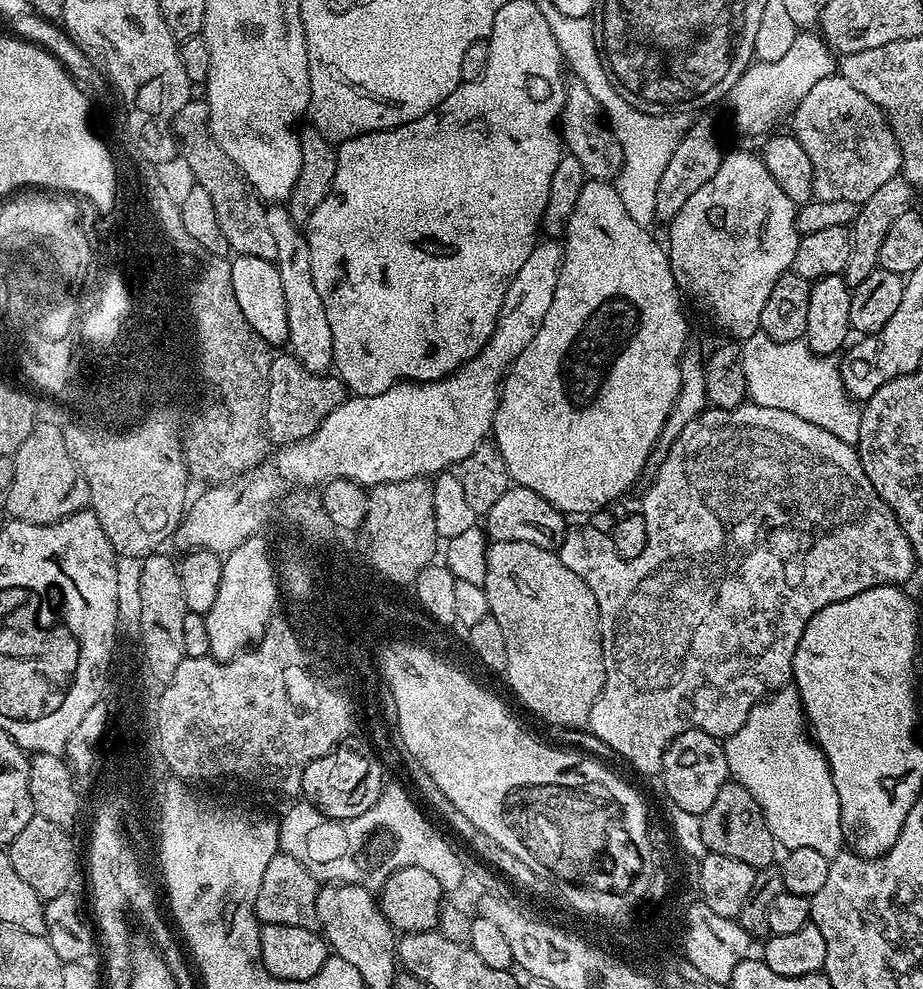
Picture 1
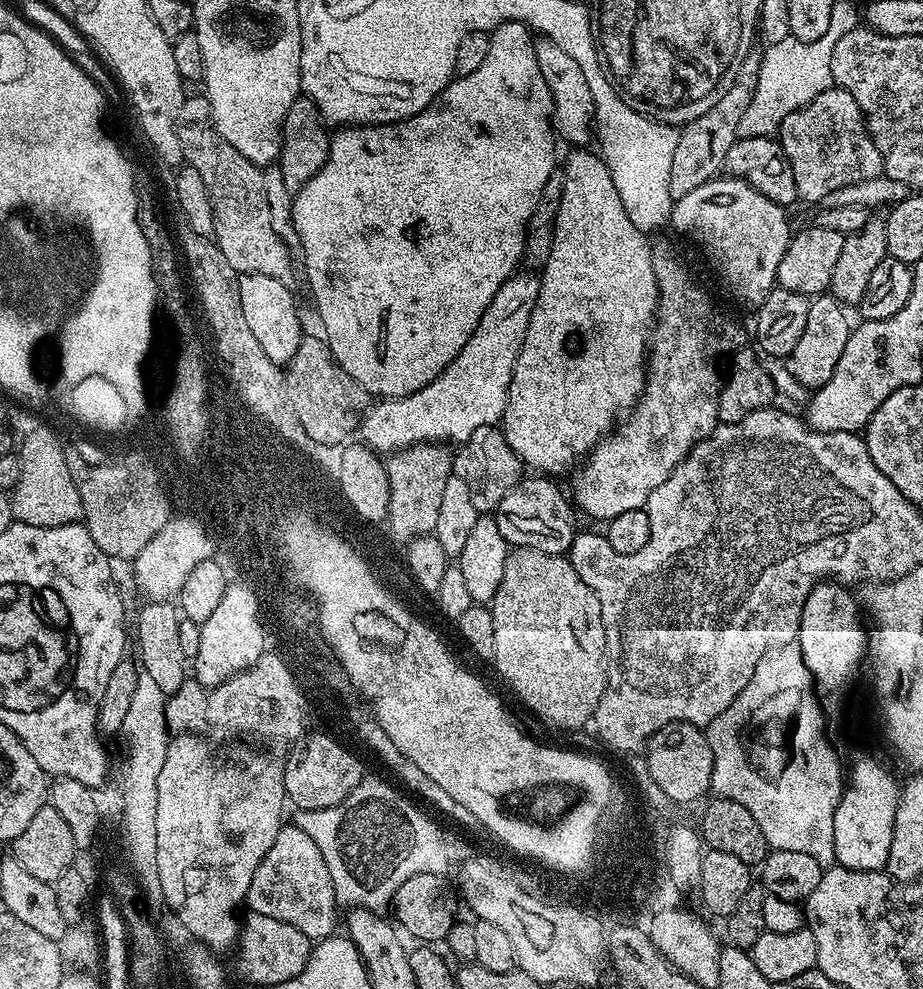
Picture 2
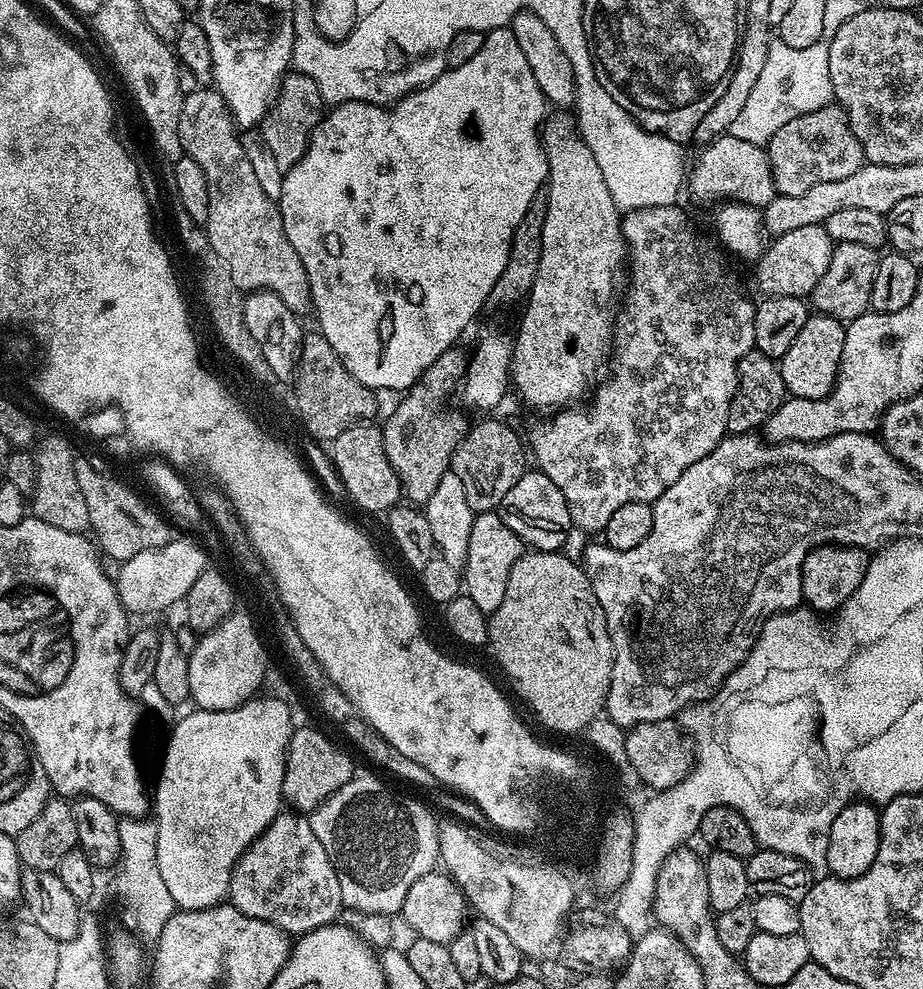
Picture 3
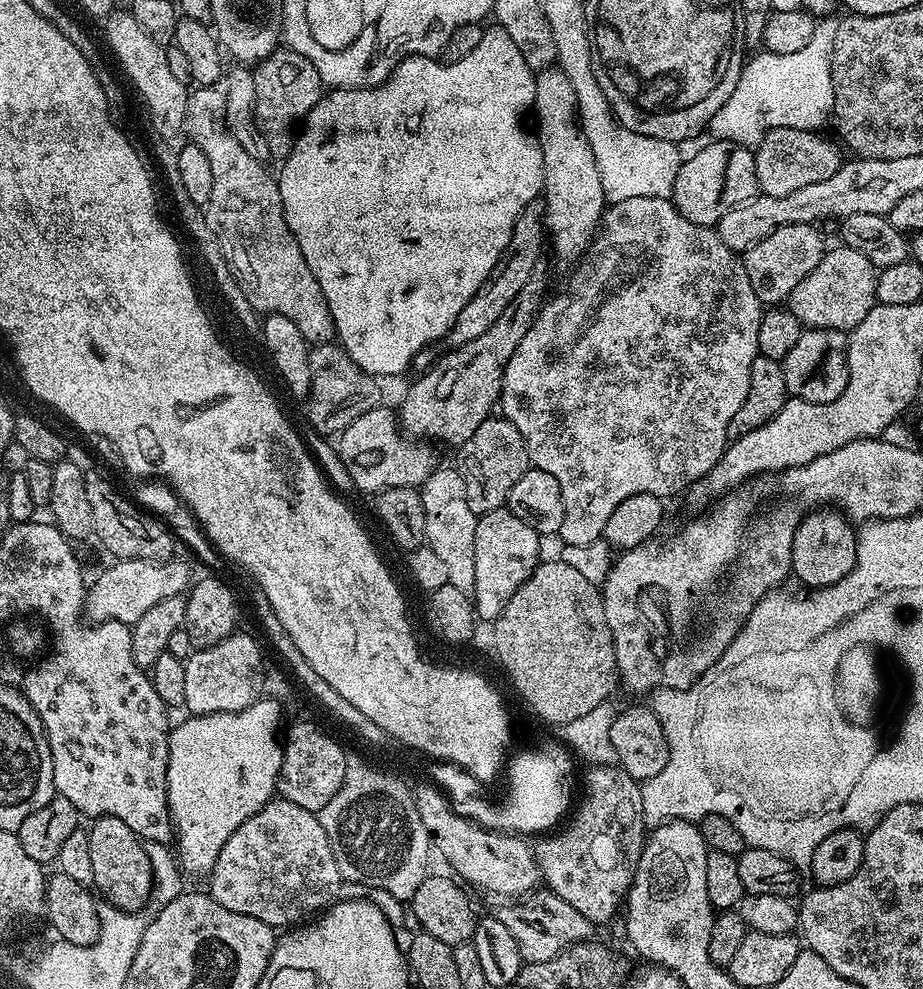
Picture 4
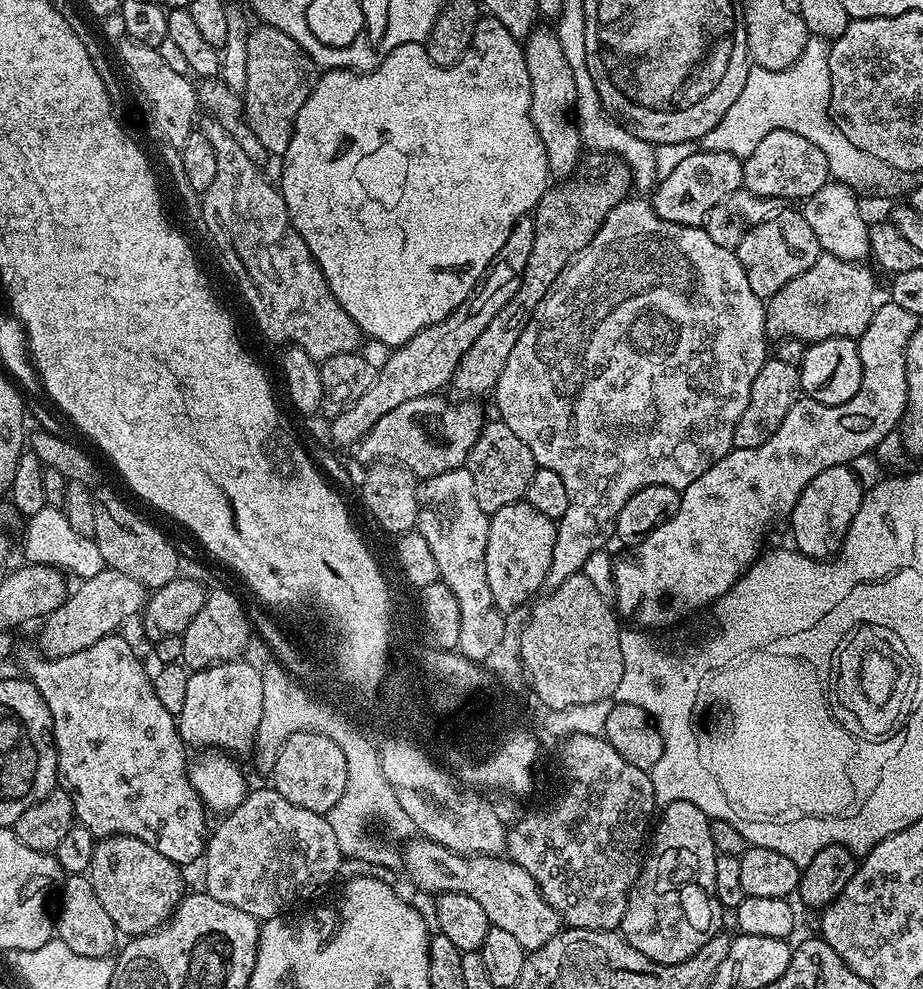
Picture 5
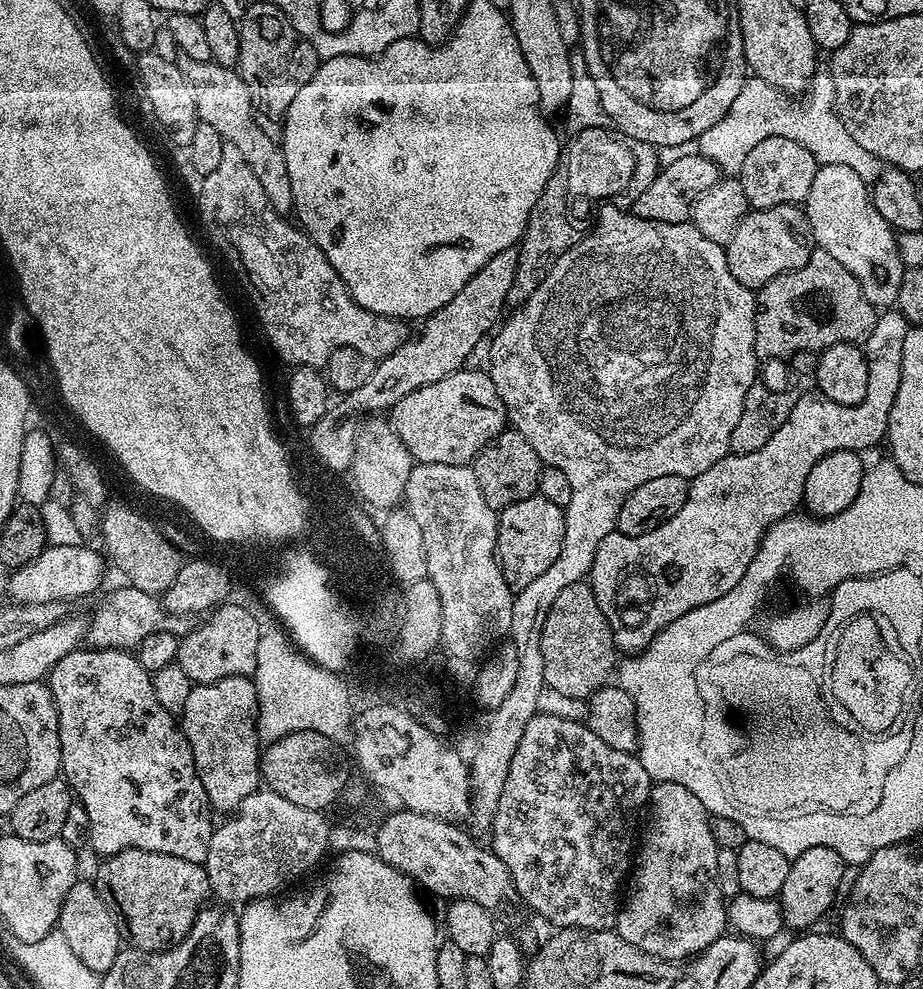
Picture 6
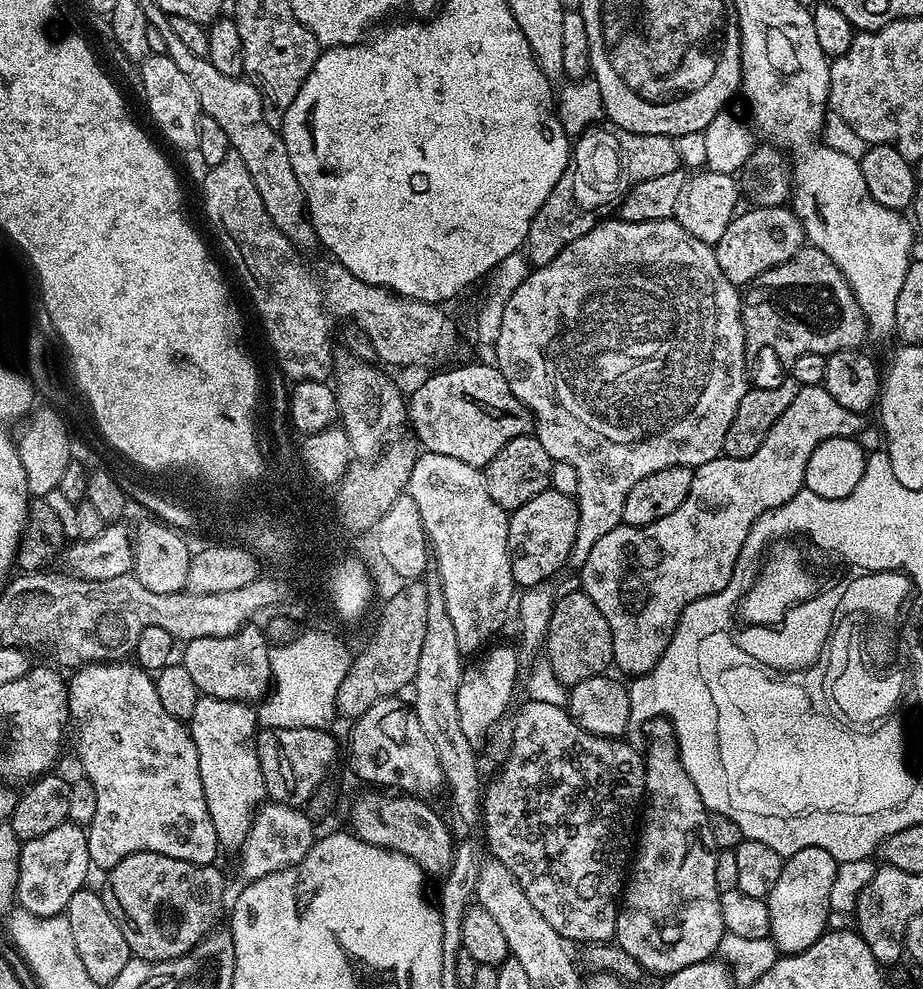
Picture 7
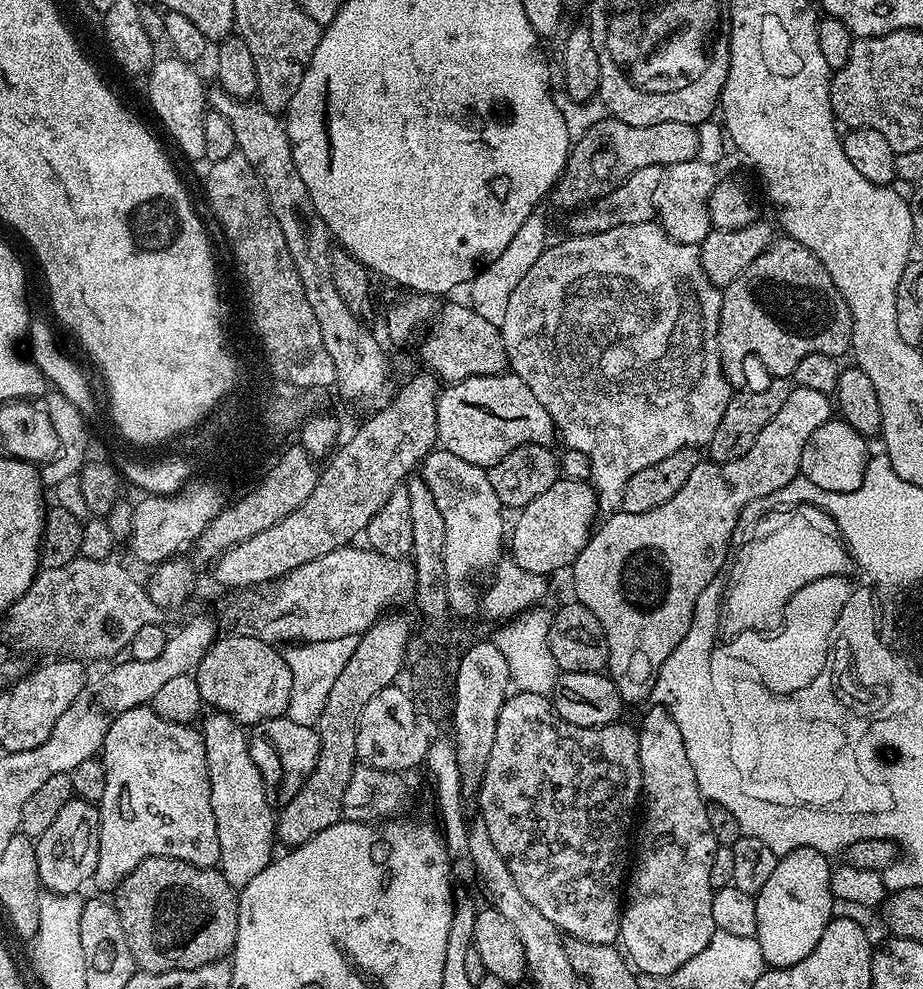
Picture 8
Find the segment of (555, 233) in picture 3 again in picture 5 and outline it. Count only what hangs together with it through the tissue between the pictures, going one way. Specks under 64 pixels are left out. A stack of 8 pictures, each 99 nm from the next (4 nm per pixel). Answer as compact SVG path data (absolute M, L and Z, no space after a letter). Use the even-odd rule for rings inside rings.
M551 27L533 28L523 41L523 46L526 70L530 70L530 118L534 122L534 130L538 130L538 138L542 138L548 171L553 177L568 176L575 170L582 153L580 131L574 119L574 70L570 70L570 62L566 62L566 54L562 54L562 42Z

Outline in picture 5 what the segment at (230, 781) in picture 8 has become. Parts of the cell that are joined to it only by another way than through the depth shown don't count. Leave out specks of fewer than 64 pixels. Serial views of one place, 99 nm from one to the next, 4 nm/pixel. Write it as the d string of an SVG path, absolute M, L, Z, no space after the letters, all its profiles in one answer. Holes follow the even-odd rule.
M237 658L235 660L223 660L221 664L211 664L208 668L195 669L189 675L186 682L186 699L182 706L182 714L178 718L178 727L180 736L184 739L185 745L191 746L193 749L199 750L232 750L228 748L244 748L253 743L256 738L256 731L260 729L260 719L262 718L262 671L259 667L255 668L252 664L247 664L244 658Z

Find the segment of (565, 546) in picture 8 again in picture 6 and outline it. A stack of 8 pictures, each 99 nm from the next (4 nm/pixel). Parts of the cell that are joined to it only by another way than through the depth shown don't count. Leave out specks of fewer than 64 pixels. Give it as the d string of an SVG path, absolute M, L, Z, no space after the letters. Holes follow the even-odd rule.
M537 494L522 498L522 502L514 502L514 506L499 509L496 558L508 587L513 590L525 588L534 582L534 578L546 574L546 570L554 566L558 554L562 554L565 534L564 509L554 506L554 502L545 496Z

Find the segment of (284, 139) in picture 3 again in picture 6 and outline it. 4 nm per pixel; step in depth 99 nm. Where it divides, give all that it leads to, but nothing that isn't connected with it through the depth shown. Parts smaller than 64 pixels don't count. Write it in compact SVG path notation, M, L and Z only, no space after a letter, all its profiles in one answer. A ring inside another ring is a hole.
M249 3L245 14L238 21L240 25L240 63L238 71L250 90L254 114L258 126L262 126L266 138L280 142L284 138L284 119L290 102L298 90L310 82L320 65L321 57L309 40L296 32L288 17L272 3Z

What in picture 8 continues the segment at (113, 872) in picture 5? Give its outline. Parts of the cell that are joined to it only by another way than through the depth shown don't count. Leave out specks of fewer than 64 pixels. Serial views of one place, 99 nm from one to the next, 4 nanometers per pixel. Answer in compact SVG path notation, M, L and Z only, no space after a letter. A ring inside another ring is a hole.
M165 856L146 858L115 889L114 903L118 918L122 918L122 930L126 930L126 942L130 942L130 954L134 954L134 962L141 972L169 972L170 970L190 970L198 966L206 966L215 960L225 959L236 946L238 934L238 892L230 887L226 878L216 868L199 868L185 860L175 860Z

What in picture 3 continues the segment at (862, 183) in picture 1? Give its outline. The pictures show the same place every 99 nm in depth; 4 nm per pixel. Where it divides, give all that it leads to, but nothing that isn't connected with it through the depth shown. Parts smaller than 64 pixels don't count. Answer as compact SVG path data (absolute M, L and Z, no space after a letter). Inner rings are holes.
M835 103L810 114L790 118L790 122L786 122L786 126L782 126L782 130L768 140L766 151L776 191L782 196L806 194L806 190L818 186L820 182L838 182L842 178L850 178L850 174L854 174L854 170L866 162L862 142L854 138L854 130L850 130L848 125L848 115Z

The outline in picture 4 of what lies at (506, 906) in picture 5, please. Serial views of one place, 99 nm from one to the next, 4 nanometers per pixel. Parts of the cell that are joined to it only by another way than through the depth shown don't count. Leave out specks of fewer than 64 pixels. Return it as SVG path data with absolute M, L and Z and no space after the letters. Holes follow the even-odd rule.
M540 890L535 893L534 898L513 903L516 904L513 908L499 909L500 921L506 926L506 930L510 930L510 934L514 934L514 942L518 942L520 952L529 964L550 962L550 958L554 958L572 944L593 939L593 924L586 918L582 918L582 914L578 914L578 910L570 906L570 902L562 898L554 900L553 897L553 892Z

